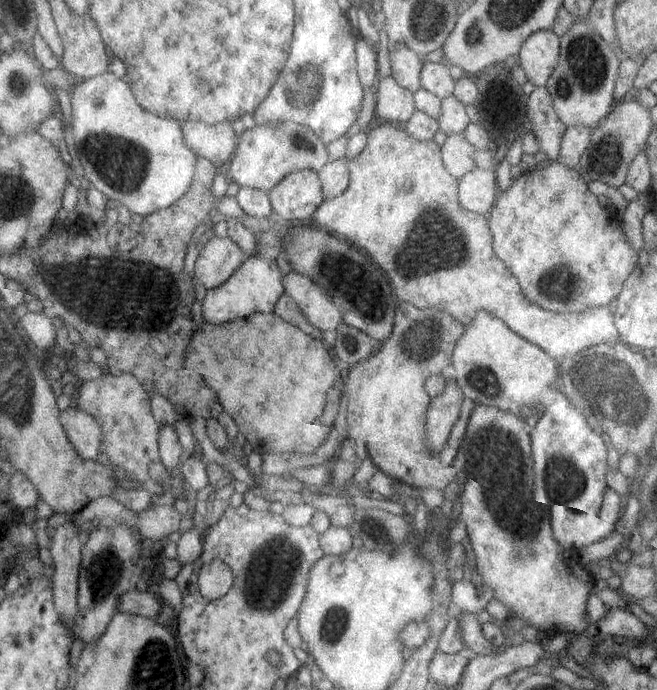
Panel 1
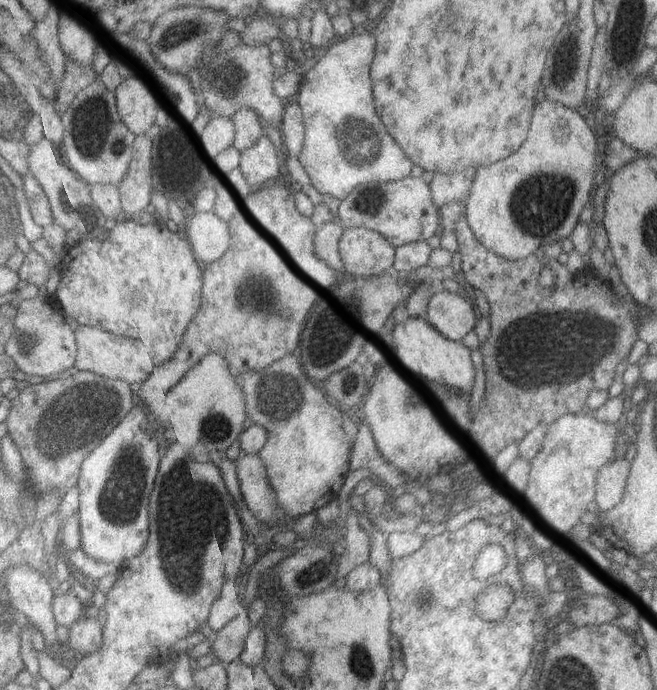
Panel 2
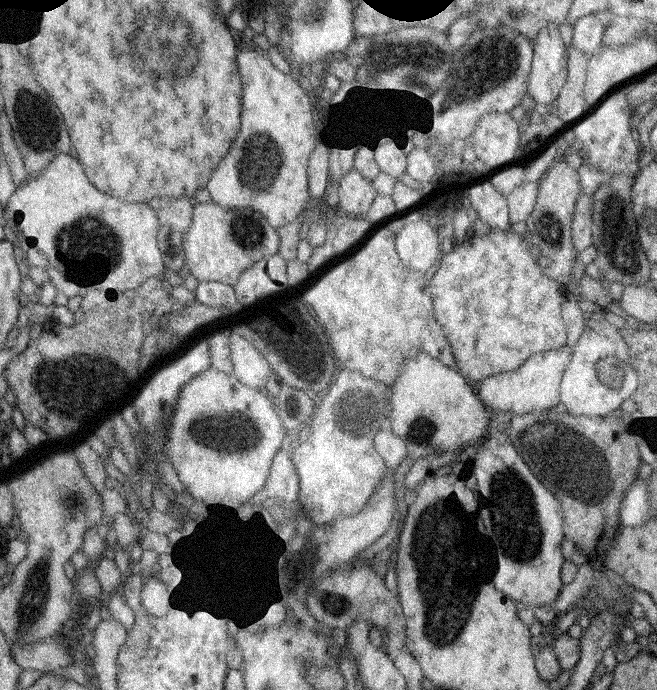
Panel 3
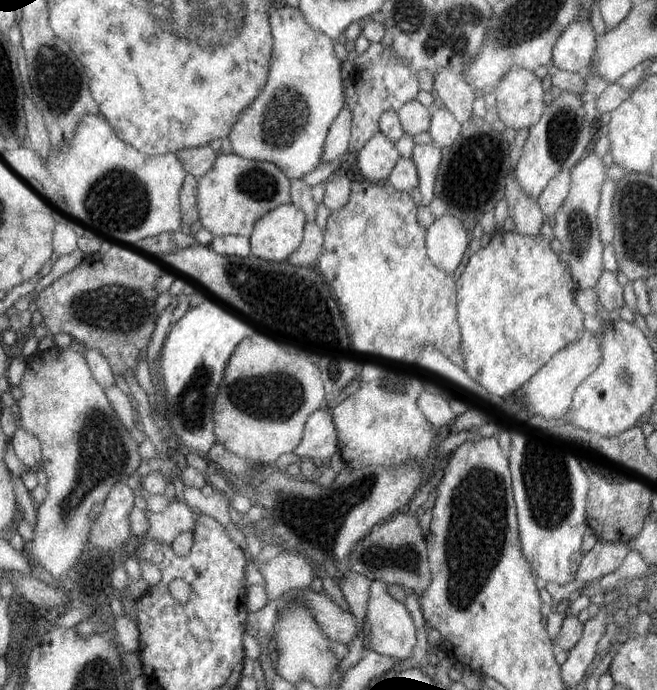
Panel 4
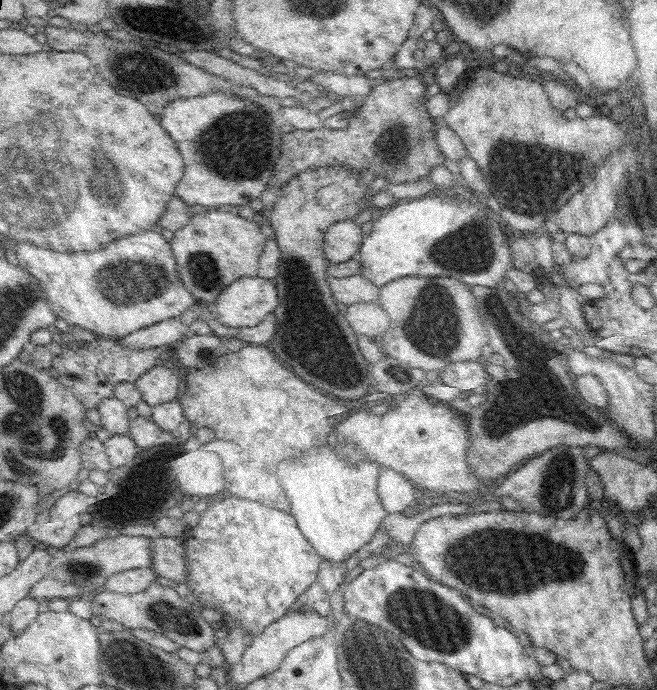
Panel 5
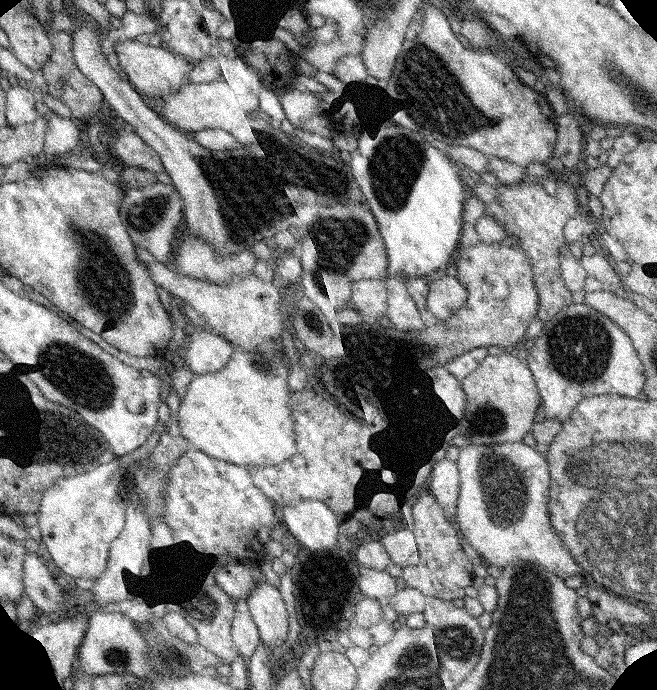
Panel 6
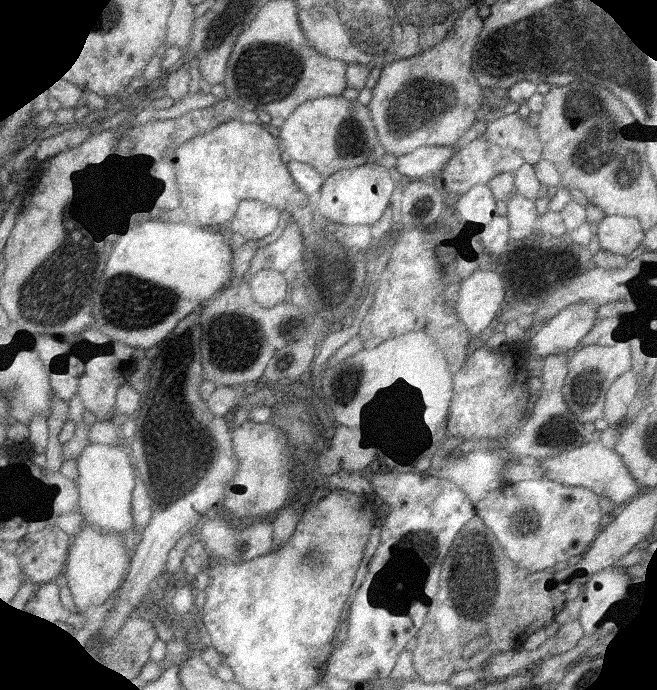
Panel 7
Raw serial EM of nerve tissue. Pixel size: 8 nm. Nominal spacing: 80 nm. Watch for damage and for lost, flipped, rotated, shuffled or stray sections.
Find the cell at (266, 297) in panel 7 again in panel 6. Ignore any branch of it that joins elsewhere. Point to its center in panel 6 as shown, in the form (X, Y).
(371, 297)

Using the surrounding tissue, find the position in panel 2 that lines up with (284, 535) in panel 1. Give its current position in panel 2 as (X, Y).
(415, 563)

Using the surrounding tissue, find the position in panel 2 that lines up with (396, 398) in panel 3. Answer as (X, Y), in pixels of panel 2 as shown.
(244, 391)

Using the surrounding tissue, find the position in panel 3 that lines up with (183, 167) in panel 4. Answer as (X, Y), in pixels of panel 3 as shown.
(160, 212)

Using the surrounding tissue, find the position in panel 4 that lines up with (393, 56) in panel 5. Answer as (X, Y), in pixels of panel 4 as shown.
(24, 283)

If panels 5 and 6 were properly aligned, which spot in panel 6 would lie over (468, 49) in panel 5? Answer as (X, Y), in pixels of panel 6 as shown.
(571, 116)

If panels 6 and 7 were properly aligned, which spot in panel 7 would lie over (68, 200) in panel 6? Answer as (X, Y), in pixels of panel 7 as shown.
(241, 624)

